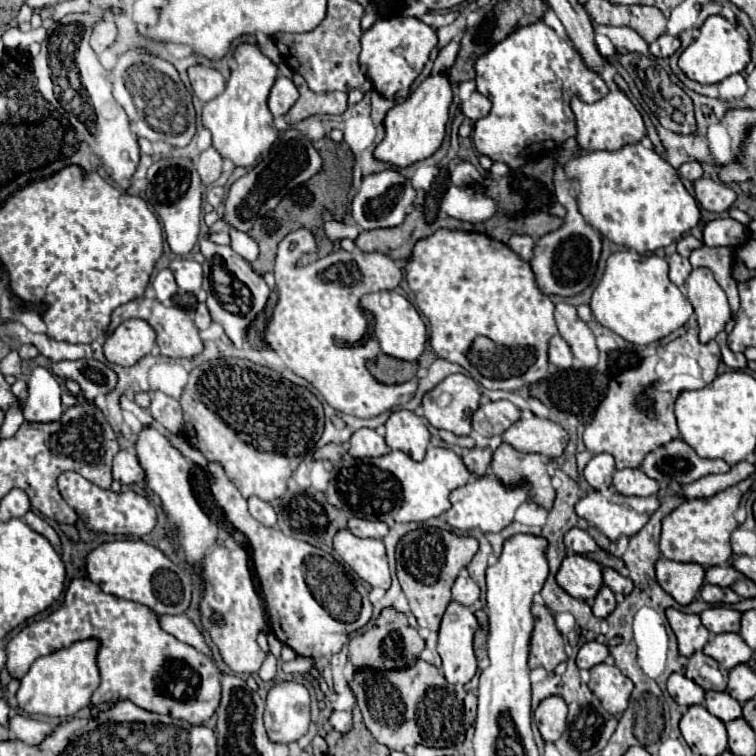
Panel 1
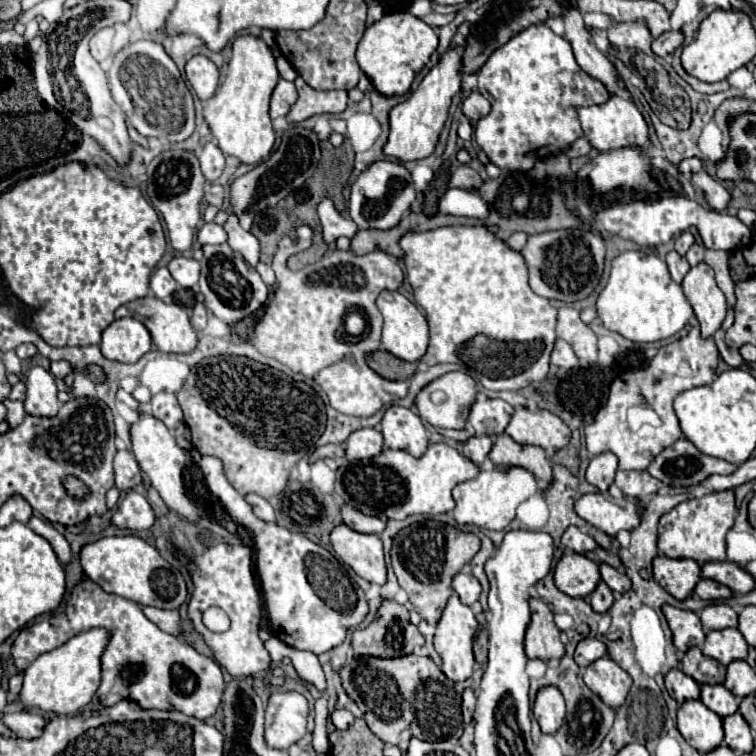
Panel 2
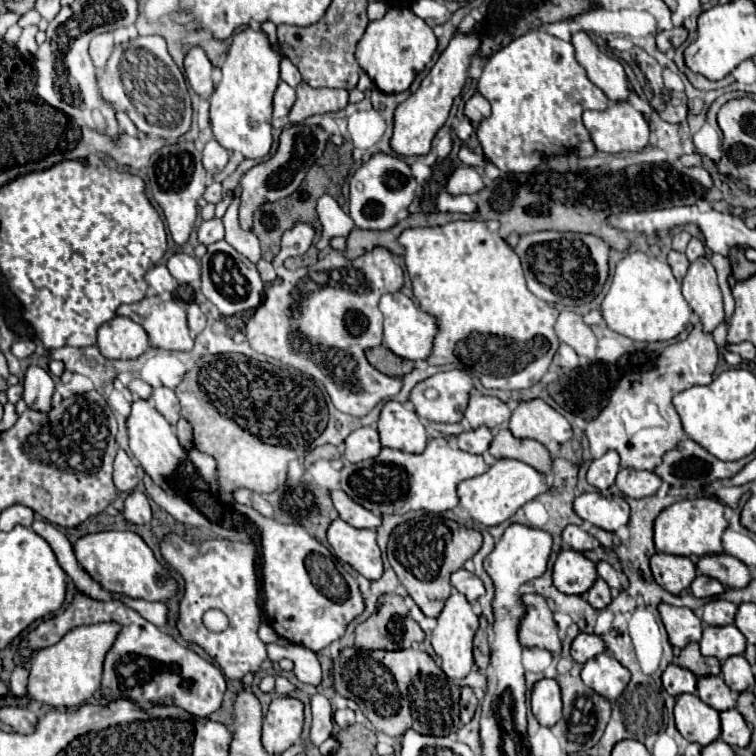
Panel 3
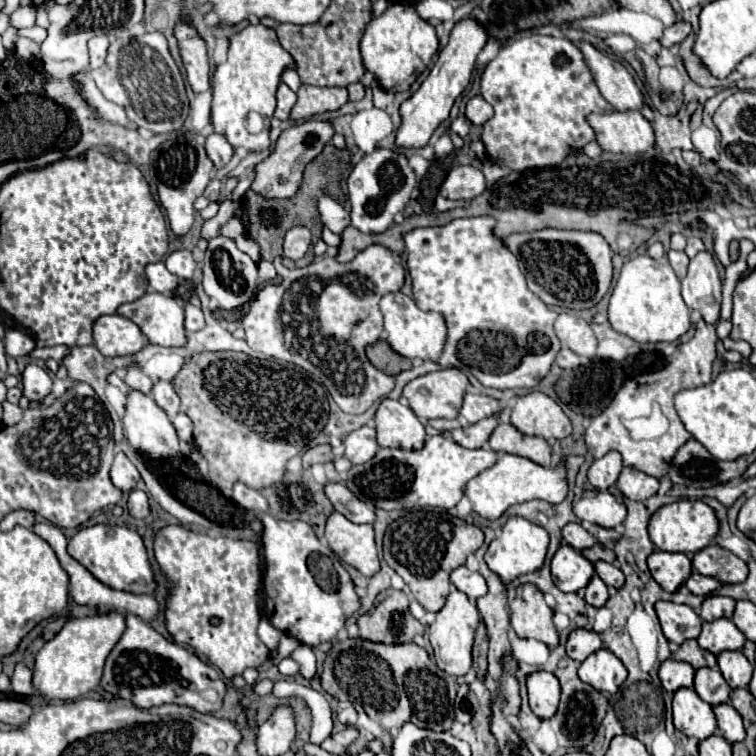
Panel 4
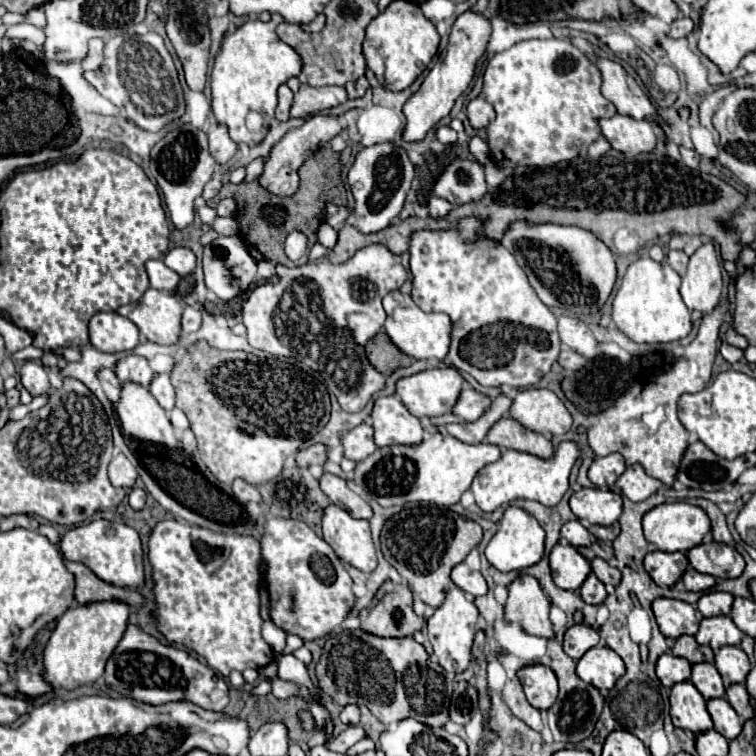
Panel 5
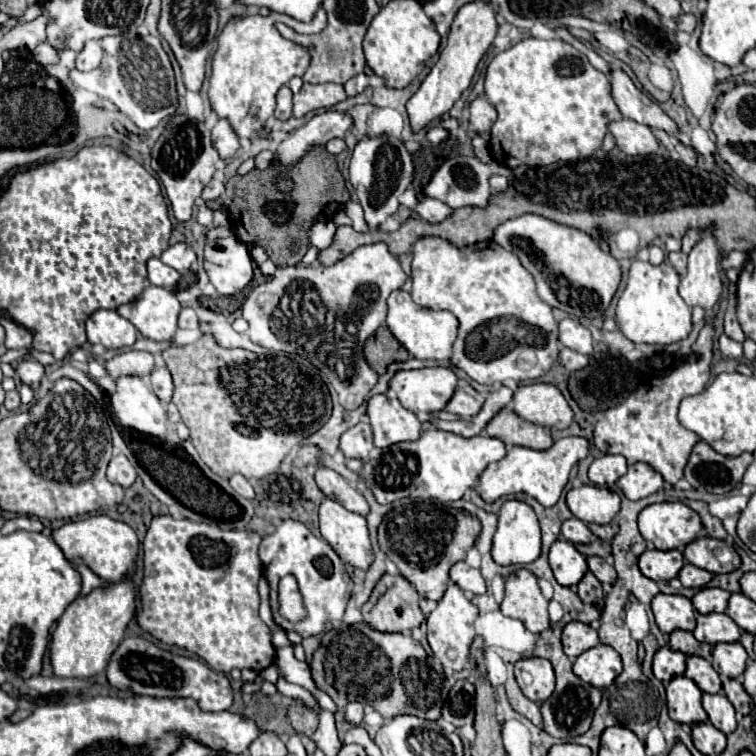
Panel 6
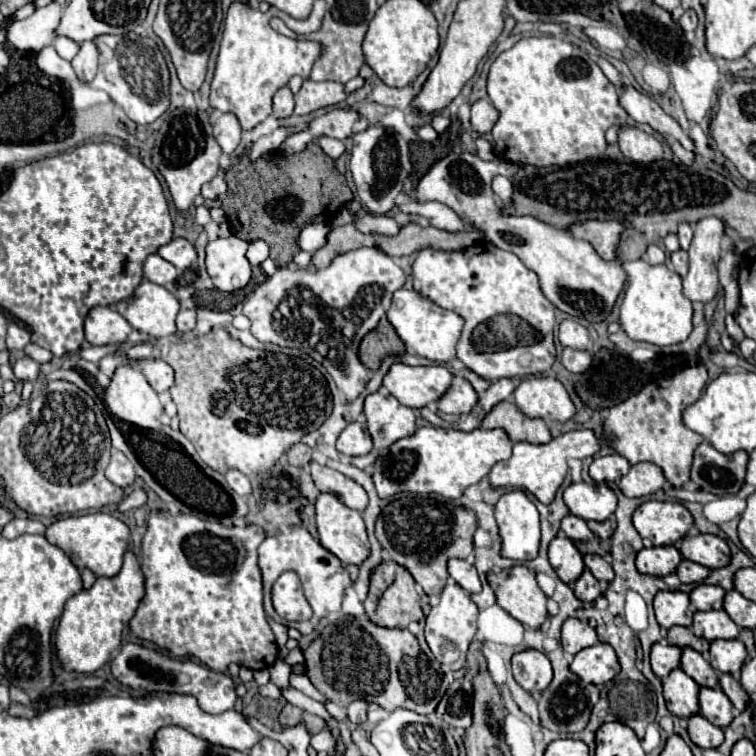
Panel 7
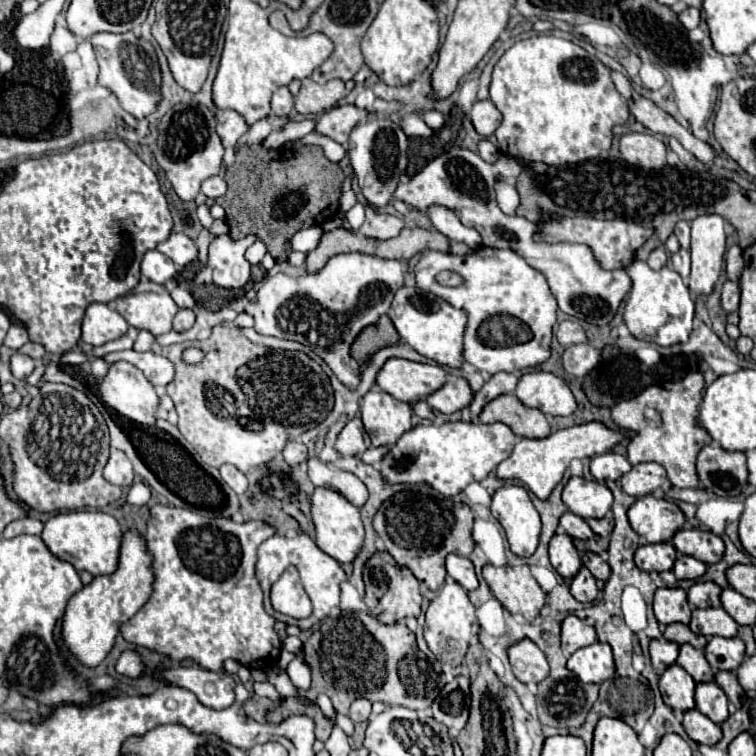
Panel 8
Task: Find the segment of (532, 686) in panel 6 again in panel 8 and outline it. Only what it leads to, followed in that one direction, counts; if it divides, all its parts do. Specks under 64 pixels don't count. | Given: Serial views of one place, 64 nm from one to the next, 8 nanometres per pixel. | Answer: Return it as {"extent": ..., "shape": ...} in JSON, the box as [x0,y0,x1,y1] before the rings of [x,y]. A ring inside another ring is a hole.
{"extent":[508,640,550,684],"shape":[[[522,640],[514,644],[508,650],[508,656],[510,656],[512,672],[522,684],[538,684],[550,674],[550,666],[544,652],[530,640]]]}

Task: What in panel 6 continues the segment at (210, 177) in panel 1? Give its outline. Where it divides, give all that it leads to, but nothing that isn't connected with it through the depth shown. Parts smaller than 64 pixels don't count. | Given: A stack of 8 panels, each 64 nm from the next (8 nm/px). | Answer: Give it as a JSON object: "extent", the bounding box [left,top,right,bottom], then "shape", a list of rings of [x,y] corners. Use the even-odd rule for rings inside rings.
{"extent":[212,120,238,160],"shape":[[[218,120],[218,124],[212,128],[212,146],[218,150],[222,160],[230,160],[238,150],[238,136],[234,130],[230,130],[230,124],[226,120]]]}

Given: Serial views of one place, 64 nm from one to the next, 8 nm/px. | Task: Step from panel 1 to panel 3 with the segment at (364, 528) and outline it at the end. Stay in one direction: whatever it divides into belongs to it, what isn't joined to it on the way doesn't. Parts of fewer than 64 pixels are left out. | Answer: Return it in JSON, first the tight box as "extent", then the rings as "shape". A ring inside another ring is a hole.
{"extent":[332,490,382,530],"shape":[[[332,490],[332,500],[334,500],[334,506],[336,506],[340,518],[354,528],[376,530],[382,524],[382,520],[378,516],[374,516],[370,510],[366,510],[360,504],[346,498],[346,494],[342,494],[342,490]]]}

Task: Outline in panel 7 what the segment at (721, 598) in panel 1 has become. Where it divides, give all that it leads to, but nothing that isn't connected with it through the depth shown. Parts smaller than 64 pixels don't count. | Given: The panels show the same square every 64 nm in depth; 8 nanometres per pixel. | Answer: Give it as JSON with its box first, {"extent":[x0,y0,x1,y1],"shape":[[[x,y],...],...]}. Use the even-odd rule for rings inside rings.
{"extent":[676,560,710,584],"shape":[[[682,560],[682,564],[676,570],[676,576],[680,578],[682,584],[702,584],[708,578],[710,570],[704,566],[698,566],[696,562]]]}

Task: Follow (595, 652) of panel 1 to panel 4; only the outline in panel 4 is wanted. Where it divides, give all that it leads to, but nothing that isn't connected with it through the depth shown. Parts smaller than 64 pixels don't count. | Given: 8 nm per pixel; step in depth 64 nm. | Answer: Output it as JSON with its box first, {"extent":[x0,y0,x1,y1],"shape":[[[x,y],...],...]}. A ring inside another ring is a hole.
{"extent":[566,630,602,662],"shape":[[[574,630],[570,636],[568,636],[568,644],[566,644],[566,652],[570,654],[572,660],[576,662],[584,662],[590,654],[594,654],[596,650],[602,648],[602,640],[596,632],[590,632],[590,630]]]}

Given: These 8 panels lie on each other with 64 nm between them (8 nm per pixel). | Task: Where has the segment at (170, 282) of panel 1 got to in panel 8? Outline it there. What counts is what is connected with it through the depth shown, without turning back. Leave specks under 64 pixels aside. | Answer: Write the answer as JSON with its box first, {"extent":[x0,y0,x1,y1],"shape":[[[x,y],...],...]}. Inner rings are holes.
{"extent":[142,250,176,284],"shape":[[[150,250],[142,260],[142,274],[156,284],[166,284],[176,276],[176,266],[158,250]]]}

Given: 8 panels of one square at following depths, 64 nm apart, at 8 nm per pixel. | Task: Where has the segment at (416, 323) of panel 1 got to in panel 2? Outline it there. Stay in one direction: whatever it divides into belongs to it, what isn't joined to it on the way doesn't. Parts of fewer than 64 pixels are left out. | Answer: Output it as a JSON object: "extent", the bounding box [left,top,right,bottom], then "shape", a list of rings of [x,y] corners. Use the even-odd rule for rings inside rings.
{"extent":[376,290,430,362],"shape":[[[382,290],[382,294],[376,298],[376,306],[384,318],[382,348],[406,362],[422,360],[422,356],[426,354],[426,348],[428,348],[428,338],[430,338],[428,322],[422,316],[422,312],[408,298],[404,298],[400,292],[390,292],[390,290]]]}

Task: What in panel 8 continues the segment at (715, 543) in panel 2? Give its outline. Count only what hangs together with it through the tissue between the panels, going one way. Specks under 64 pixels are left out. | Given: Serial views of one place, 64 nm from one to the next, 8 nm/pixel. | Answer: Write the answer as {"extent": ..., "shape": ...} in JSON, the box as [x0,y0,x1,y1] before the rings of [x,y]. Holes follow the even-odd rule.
{"extent":[628,494,686,544],"shape":[[[650,494],[634,502],[634,506],[628,510],[628,518],[630,526],[650,544],[670,542],[686,522],[684,512],[674,502],[658,500]]]}

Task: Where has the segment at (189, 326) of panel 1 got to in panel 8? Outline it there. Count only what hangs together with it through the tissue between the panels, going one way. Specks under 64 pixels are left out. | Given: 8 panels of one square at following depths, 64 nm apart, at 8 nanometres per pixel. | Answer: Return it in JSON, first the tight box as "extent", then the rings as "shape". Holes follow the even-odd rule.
{"extent":[114,278,178,336],"shape":[[[140,278],[138,286],[130,294],[114,302],[114,308],[130,326],[148,330],[154,336],[170,332],[172,318],[178,312],[178,306],[168,290],[162,284],[150,282],[148,278]]]}

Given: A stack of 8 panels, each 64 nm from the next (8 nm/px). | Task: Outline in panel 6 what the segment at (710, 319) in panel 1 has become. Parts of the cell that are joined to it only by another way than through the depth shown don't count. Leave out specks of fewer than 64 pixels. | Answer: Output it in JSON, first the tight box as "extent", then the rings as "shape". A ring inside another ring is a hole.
{"extent":[680,232,722,310],"shape":[[[704,232],[702,240],[688,254],[688,274],[682,278],[680,284],[680,296],[688,306],[710,310],[718,302],[722,294],[718,262],[718,244],[710,232]]]}

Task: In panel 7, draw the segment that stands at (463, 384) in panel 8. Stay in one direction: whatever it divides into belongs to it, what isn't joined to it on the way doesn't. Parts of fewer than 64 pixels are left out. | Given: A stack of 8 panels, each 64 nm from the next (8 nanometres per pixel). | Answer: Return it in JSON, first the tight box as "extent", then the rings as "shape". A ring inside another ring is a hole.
{"extent":[436,378,478,414],"shape":[[[454,378],[450,390],[436,402],[440,412],[446,414],[470,414],[478,402],[478,394],[464,378]]]}

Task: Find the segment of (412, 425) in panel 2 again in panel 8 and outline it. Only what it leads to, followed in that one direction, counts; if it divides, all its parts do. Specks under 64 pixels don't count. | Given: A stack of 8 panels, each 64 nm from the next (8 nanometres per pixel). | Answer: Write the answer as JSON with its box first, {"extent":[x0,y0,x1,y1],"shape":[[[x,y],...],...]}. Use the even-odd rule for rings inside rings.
{"extent":[360,388,412,446],"shape":[[[374,388],[360,402],[362,422],[374,446],[392,446],[412,428],[412,406]]]}

